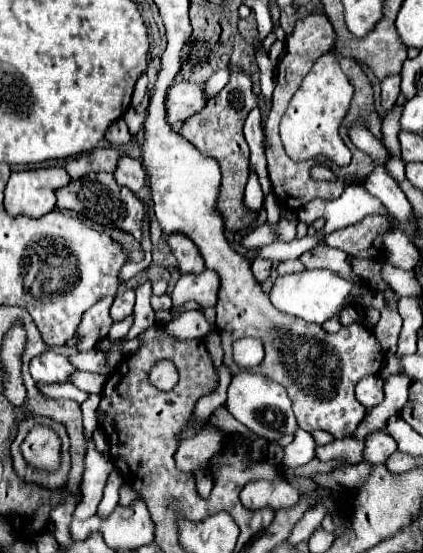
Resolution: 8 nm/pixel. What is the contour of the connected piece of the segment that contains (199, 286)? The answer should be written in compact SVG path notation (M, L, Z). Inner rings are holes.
M204 270L202 274L184 274L172 290L172 304L180 306L184 302L196 302L200 310L216 306L220 278L212 270Z

